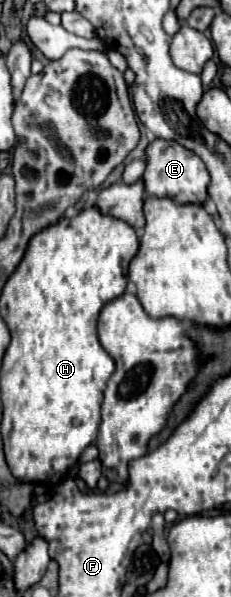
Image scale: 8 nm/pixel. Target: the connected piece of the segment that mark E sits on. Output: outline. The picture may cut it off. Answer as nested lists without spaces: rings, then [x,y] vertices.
[[[155,139],[147,145],[145,157],[147,157],[147,169],[143,175],[143,183],[147,195],[171,197],[177,203],[197,203],[197,205],[201,205],[207,199],[209,173],[203,161],[193,151],[181,147],[177,141]]]

